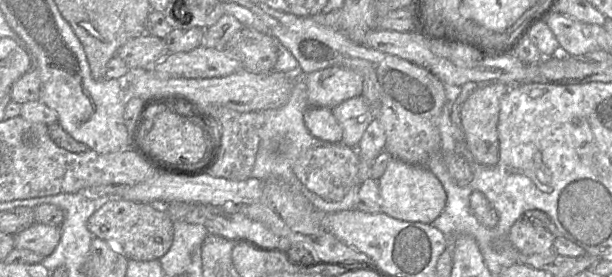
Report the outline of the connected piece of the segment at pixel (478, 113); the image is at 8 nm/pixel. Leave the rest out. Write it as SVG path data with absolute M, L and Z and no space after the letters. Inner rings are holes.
M492 82L479 84L468 96L461 108L461 127L465 142L474 162L494 166L499 160L498 118L501 98L509 90L507 84Z

